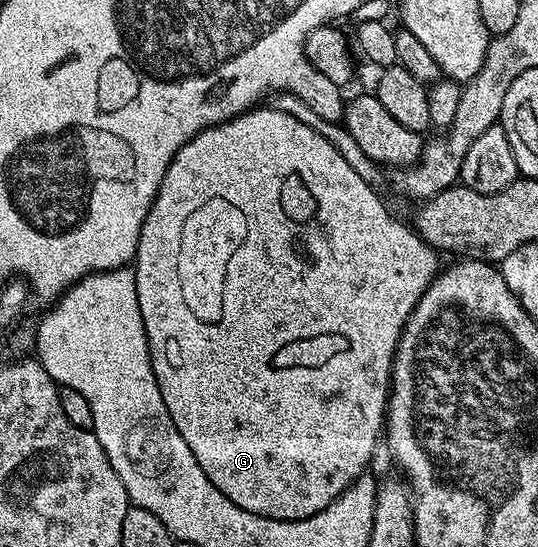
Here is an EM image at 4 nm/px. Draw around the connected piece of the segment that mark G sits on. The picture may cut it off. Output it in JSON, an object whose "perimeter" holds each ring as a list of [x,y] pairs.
{"perimeter":[[[257,106],[249,108],[247,112],[243,112],[241,116],[236,116],[233,120],[227,120],[214,125],[213,128],[202,130],[193,140],[186,142],[186,146],[182,146],[178,150],[178,154],[174,154],[174,158],[162,178],[158,194],[146,214],[146,222],[142,222],[142,234],[138,238],[138,250],[134,261],[138,310],[142,314],[142,322],[146,326],[152,369],[154,378],[158,382],[158,390],[162,390],[162,402],[166,402],[166,410],[170,414],[174,426],[178,426],[178,434],[182,434],[182,438],[186,438],[186,446],[190,446],[194,458],[198,458],[198,466],[202,466],[206,478],[210,478],[210,482],[214,482],[214,486],[218,486],[218,490],[222,490],[222,494],[226,494],[226,498],[230,498],[230,502],[242,506],[242,510],[250,510],[250,514],[262,514],[266,518],[275,520],[301,520],[326,510],[326,506],[330,506],[330,502],[337,500],[359,476],[363,476],[369,471],[368,463],[371,462],[372,455],[376,452],[376,443],[379,440],[381,443],[382,429],[385,427],[388,411],[388,393],[392,383],[392,359],[396,356],[396,347],[400,341],[400,335],[404,333],[404,327],[410,314],[415,310],[416,303],[420,301],[424,291],[432,285],[432,280],[441,267],[439,260],[441,257],[438,255],[437,249],[428,247],[425,240],[421,240],[420,235],[409,225],[407,228],[402,221],[395,220],[388,213],[387,206],[380,201],[379,195],[381,193],[377,189],[371,188],[366,182],[362,182],[361,178],[358,178],[353,167],[342,158],[341,154],[338,154],[338,150],[326,138],[322,138],[322,135],[315,133],[305,123],[298,122],[298,119],[292,118],[290,114],[283,113],[282,110],[276,110],[271,106]]]}

